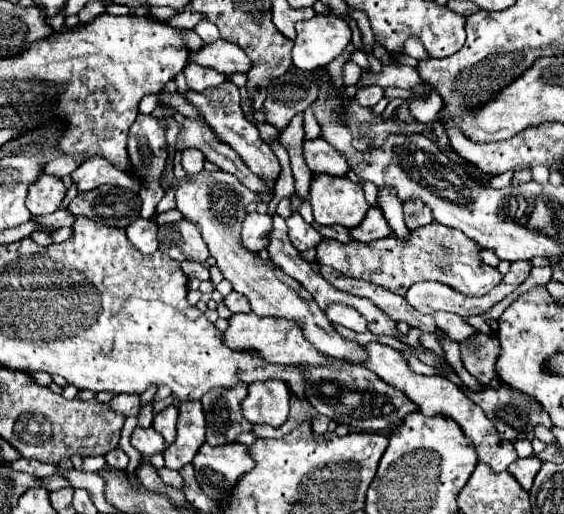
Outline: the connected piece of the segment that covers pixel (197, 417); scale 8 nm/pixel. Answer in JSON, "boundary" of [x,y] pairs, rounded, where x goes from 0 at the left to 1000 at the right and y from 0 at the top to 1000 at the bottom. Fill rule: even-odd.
{"boundary":[[[355,782],[319,786],[319,817],[316,817],[316,852],[291,879],[294,907],[305,914],[319,914],[326,903],[340,899],[351,872],[362,864],[362,798]]]}

